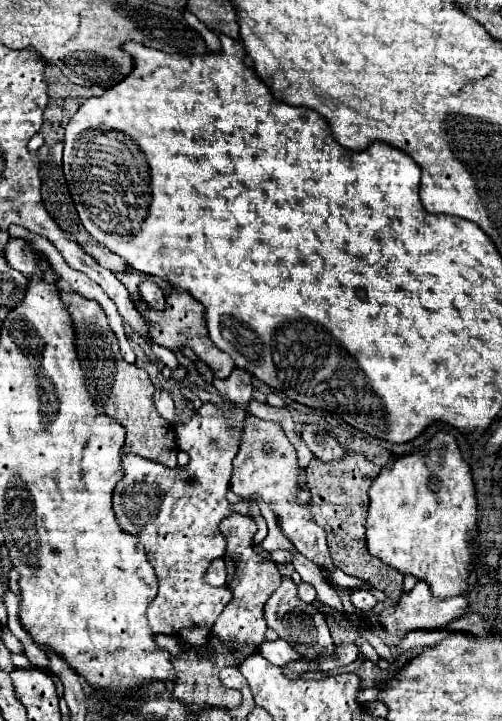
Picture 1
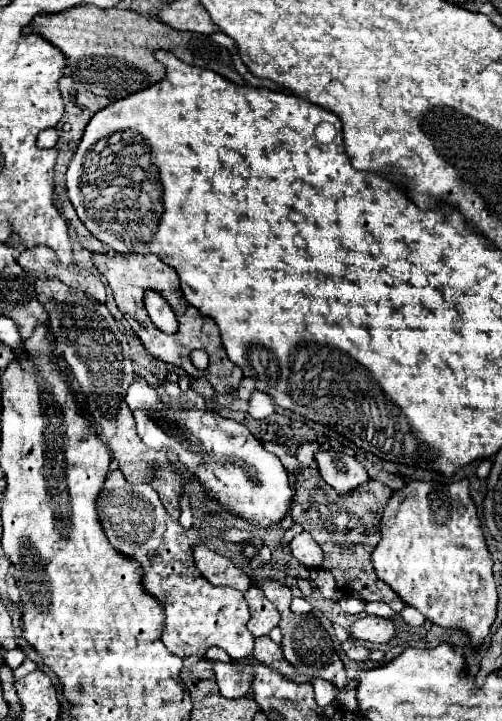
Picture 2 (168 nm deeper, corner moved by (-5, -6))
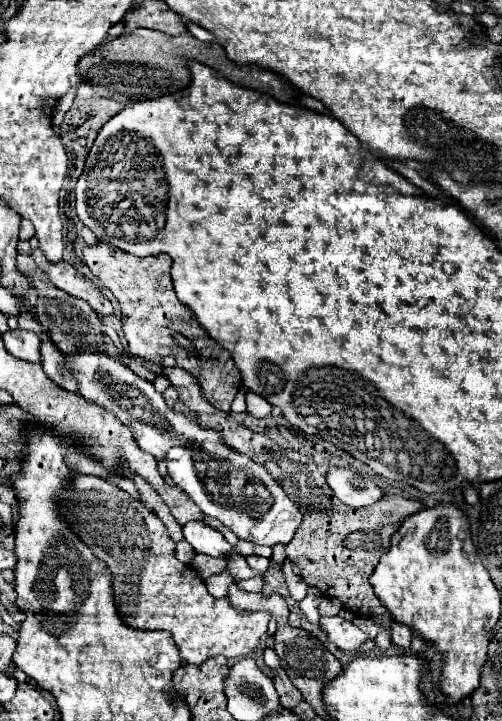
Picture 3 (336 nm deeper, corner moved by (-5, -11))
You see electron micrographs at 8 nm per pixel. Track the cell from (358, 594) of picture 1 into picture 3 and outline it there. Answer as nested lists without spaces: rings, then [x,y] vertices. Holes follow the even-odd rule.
[[[391,622],[391,640],[401,646],[401,648],[409,648],[409,642],[411,642],[411,628],[405,628],[405,624],[397,624],[397,622]]]

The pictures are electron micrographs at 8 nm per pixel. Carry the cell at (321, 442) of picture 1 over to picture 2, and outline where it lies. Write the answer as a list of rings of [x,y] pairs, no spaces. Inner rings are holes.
[[[319,451],[315,455],[315,461],[319,465],[323,481],[331,485],[337,493],[349,493],[369,481],[365,467],[345,453]]]

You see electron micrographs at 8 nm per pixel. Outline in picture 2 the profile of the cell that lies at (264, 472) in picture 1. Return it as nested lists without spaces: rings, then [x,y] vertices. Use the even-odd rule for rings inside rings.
[[[301,533],[291,541],[291,553],[297,561],[309,567],[317,569],[321,565],[321,549],[317,549],[317,543],[313,543],[313,537],[309,533]]]

